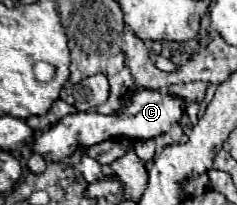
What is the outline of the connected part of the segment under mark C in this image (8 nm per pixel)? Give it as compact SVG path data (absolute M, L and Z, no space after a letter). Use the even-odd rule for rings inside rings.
M138 90L132 94L130 98L130 106L124 104L120 110L116 110L114 114L98 114L94 110L88 112L74 112L68 114L66 118L62 118L60 122L56 122L54 126L50 126L50 130L42 132L40 136L36 136L34 142L34 152L42 154L46 160L60 160L66 156L72 156L72 152L76 148L82 146L94 146L100 144L108 138L116 138L116 136L124 136L124 138L132 138L132 140L148 140L148 138L156 138L160 134L166 134L170 130L172 124L180 122L184 116L184 100L180 96L172 96L168 92L160 92L160 90Z

